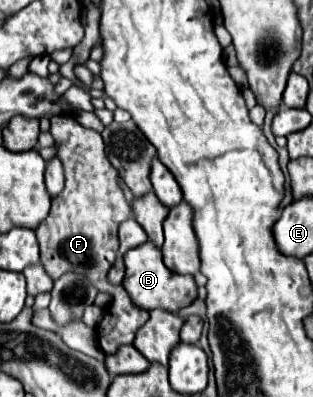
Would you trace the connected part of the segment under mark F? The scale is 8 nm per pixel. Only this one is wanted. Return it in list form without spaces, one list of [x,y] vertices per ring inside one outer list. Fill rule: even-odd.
[[[68,114],[52,116],[50,122],[56,156],[62,160],[66,172],[66,188],[52,200],[50,216],[36,228],[42,266],[52,280],[74,272],[90,278],[100,292],[112,292],[114,286],[106,280],[106,272],[118,254],[118,226],[132,216],[132,206],[118,186],[116,168],[106,160],[102,136],[82,128]]]

